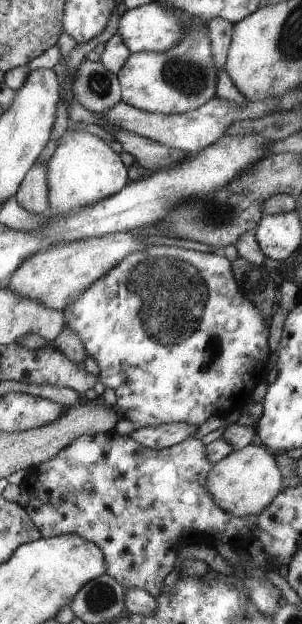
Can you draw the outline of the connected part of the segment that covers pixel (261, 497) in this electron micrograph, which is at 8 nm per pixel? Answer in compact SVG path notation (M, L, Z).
M250 443L214 464L209 470L206 486L222 510L237 517L258 516L283 489L282 471L264 445Z

